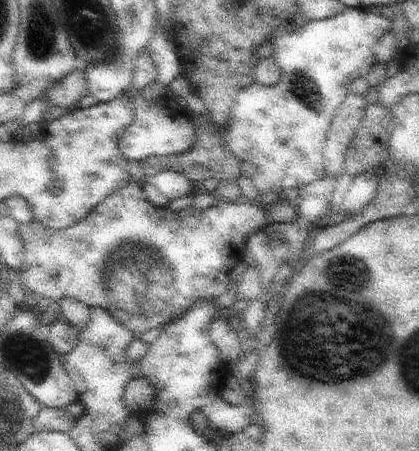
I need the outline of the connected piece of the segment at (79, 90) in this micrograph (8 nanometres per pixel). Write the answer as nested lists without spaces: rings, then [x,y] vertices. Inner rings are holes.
[[[80,66],[70,75],[61,79],[47,93],[47,99],[51,105],[66,109],[73,109],[78,106],[79,101],[89,94],[87,81],[85,81],[85,71]]]

